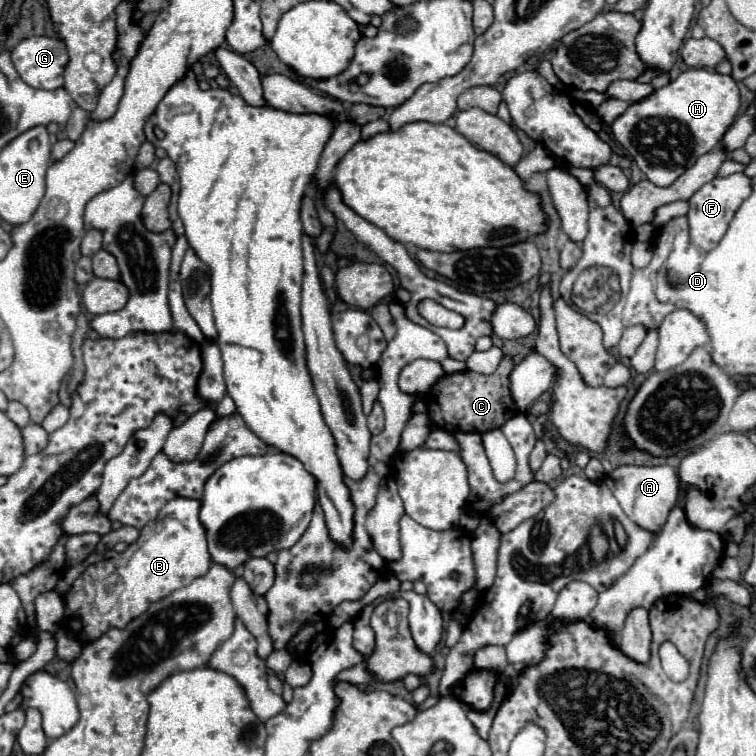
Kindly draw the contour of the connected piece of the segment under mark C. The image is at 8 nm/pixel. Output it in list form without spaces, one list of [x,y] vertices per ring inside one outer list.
[[[503,357],[497,371],[491,375],[479,375],[473,371],[461,371],[443,375],[425,395],[423,403],[427,405],[427,415],[431,423],[445,431],[463,431],[463,433],[485,433],[489,429],[501,427],[507,419],[517,415],[509,393],[509,373],[513,363],[509,357]]]

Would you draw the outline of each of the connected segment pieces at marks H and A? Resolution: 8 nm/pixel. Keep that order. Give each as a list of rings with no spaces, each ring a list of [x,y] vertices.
[[[687,69],[669,85],[653,91],[645,101],[631,105],[613,121],[611,129],[647,179],[659,187],[669,187],[699,155],[709,153],[721,143],[739,107],[739,87],[731,75],[709,69]]]
[[[623,465],[623,467],[617,467],[607,475],[607,487],[617,497],[617,501],[621,503],[621,507],[629,519],[653,533],[657,533],[665,525],[669,511],[679,503],[679,491],[681,491],[677,469],[669,467],[669,465],[659,465],[659,467]]]

